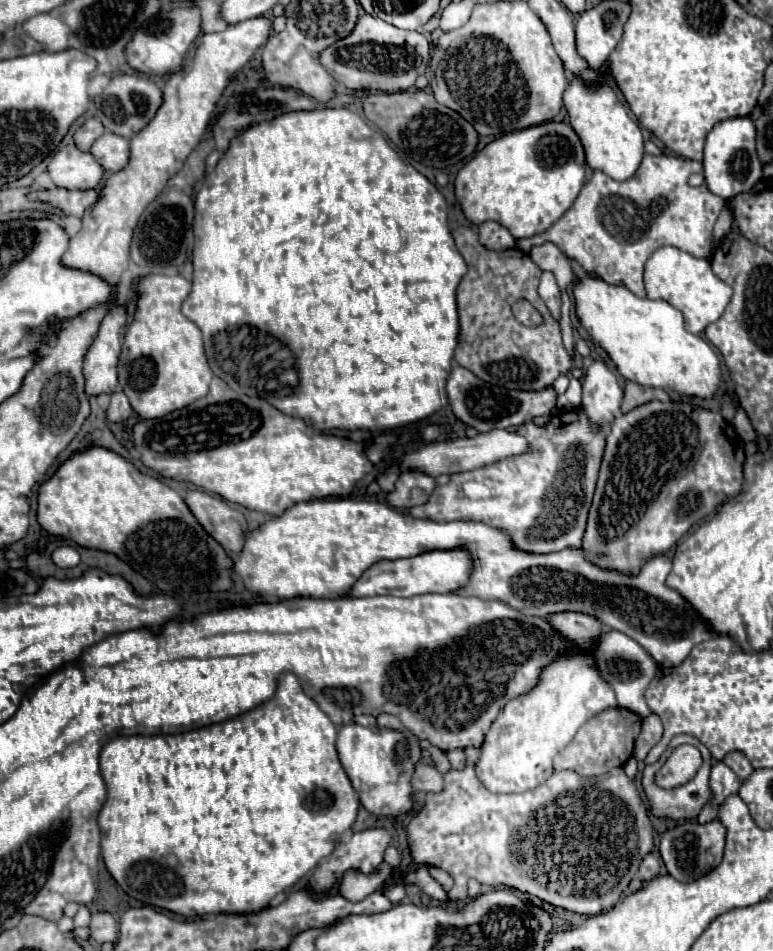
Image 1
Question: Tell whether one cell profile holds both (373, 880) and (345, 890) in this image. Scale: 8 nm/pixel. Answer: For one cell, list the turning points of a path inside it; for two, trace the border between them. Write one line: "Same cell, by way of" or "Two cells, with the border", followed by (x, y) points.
Same cell, by way of (360, 885)

